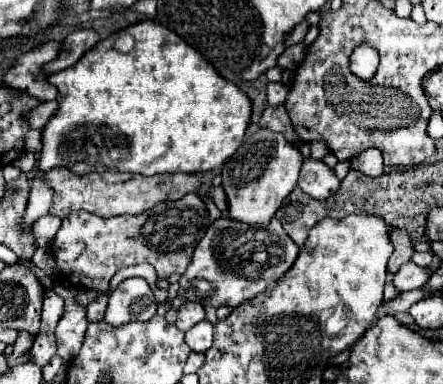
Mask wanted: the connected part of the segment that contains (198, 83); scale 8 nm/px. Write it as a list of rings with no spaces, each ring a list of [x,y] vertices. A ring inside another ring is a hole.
[[[142,20],[118,36],[132,36],[134,48],[120,52],[114,48],[112,36],[100,40],[74,66],[50,74],[48,82],[58,88],[58,110],[42,128],[40,174],[32,180],[32,192],[24,214],[24,224],[32,228],[34,220],[48,214],[52,204],[52,190],[44,182],[44,174],[52,168],[70,168],[80,172],[134,172],[154,176],[162,172],[208,172],[224,164],[242,144],[246,126],[250,122],[250,100],[232,82],[226,82],[212,66],[186,42],[174,36],[154,20]]]

